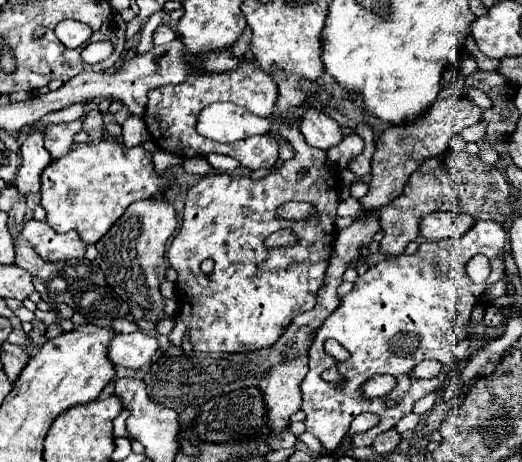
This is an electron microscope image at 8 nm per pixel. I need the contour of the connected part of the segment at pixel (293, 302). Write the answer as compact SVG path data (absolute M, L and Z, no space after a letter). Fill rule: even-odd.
M213 103L205 107L197 119L197 133L213 141L237 141L237 139L245 139L251 135L263 135L263 133L273 133L273 131L281 133L295 147L295 157L287 161L287 165L283 165L277 173L267 175L257 181L253 181L251 177L222 172L205 175L187 193L181 229L175 235L167 251L167 259L171 267L177 271L175 289L179 285L179 291L175 295L175 301L179 301L179 319L175 315L175 325L173 325L173 331L169 333L169 341L173 345L181 345L181 339L189 335L193 349L203 351L203 353L217 353L217 351L243 353L243 351L265 349L265 347L275 345L275 341L289 327L289 323L293 321L297 313L305 313L313 309L315 305L317 291L321 289L321 283L325 279L325 267L329 263L329 255L333 253L333 241L335 241L333 221L335 221L335 211L339 203L337 175L335 175L335 169L327 163L327 153L309 147L297 127L285 125L275 119L257 117L249 113L247 109L237 107L233 103ZM301 169L309 169L309 173L303 175ZM289 201L307 201L317 211L303 221L279 219L277 207ZM283 227L289 227L297 235L299 243L293 247L267 251L263 241L267 239L267 235ZM205 259L213 259L215 263L213 273L209 277L199 271L199 263Z

